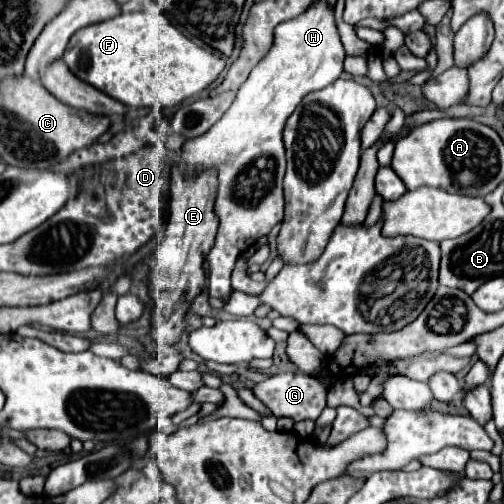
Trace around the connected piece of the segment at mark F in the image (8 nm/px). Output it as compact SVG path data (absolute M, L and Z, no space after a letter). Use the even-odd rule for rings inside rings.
M128 12L80 28L64 52L68 68L84 82L126 106L170 108L204 88L224 70L226 60L210 46L198 46L174 28L164 14ZM118 82L118 88L116 88Z

